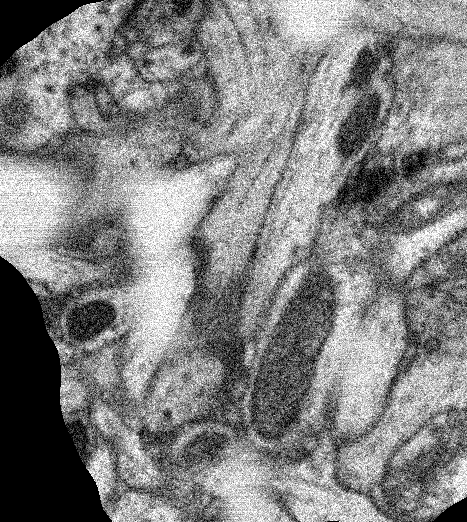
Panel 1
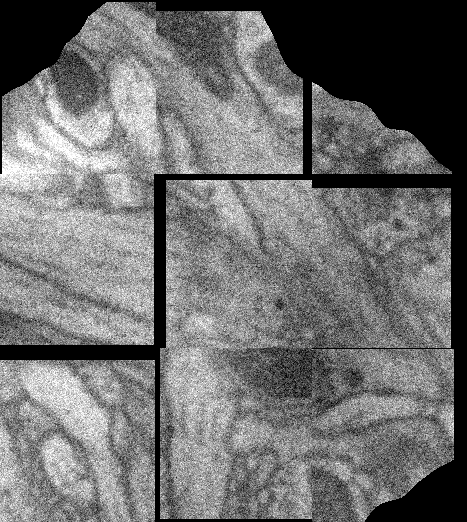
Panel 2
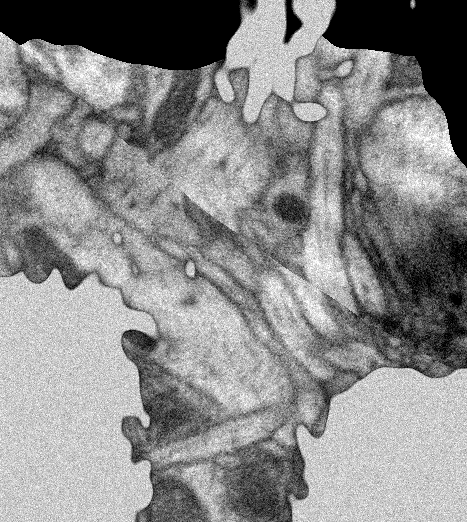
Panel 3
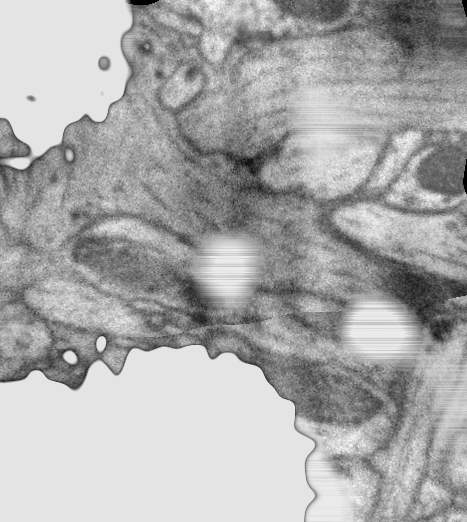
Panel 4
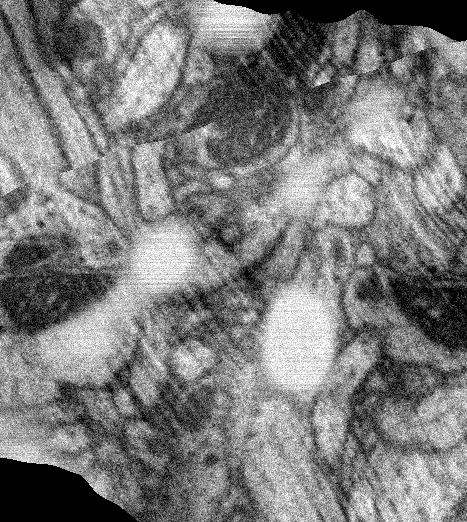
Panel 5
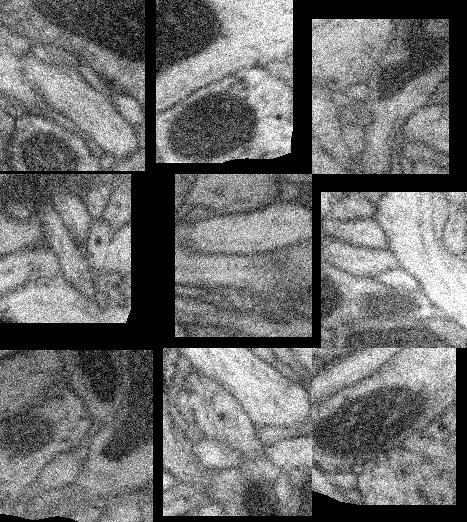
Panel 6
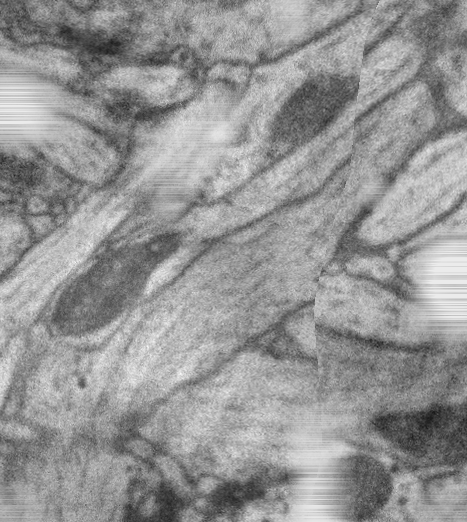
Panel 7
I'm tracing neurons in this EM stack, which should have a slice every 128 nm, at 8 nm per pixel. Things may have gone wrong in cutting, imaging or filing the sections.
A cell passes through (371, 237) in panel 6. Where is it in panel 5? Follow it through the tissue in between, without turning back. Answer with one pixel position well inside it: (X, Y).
(369, 53)

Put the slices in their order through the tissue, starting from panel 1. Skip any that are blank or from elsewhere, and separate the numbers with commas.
1, 4, 7, 2, 3, 5, 6

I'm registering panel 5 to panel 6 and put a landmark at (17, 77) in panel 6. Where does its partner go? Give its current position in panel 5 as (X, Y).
(164, 47)

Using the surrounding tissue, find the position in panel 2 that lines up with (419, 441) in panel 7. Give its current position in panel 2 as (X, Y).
(209, 47)

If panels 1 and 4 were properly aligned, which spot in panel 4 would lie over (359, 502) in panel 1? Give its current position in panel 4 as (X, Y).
(364, 521)

